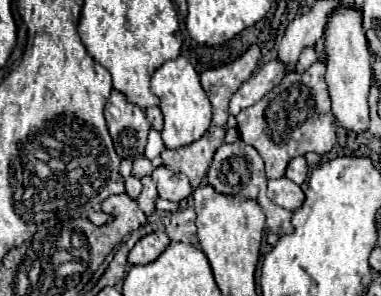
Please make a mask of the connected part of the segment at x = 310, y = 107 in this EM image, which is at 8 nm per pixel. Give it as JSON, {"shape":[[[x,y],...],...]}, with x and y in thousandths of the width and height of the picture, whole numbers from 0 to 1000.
{"shape":[[[824,209],[798,250],[756,243],[756,257],[682,345],[619,392],[630,466],[682,514],[703,601],[745,595],[751,554],[777,527],[798,527],[803,514],[856,520],[871,507],[882,480],[882,419],[866,372],[850,236],[850,209]]]}

